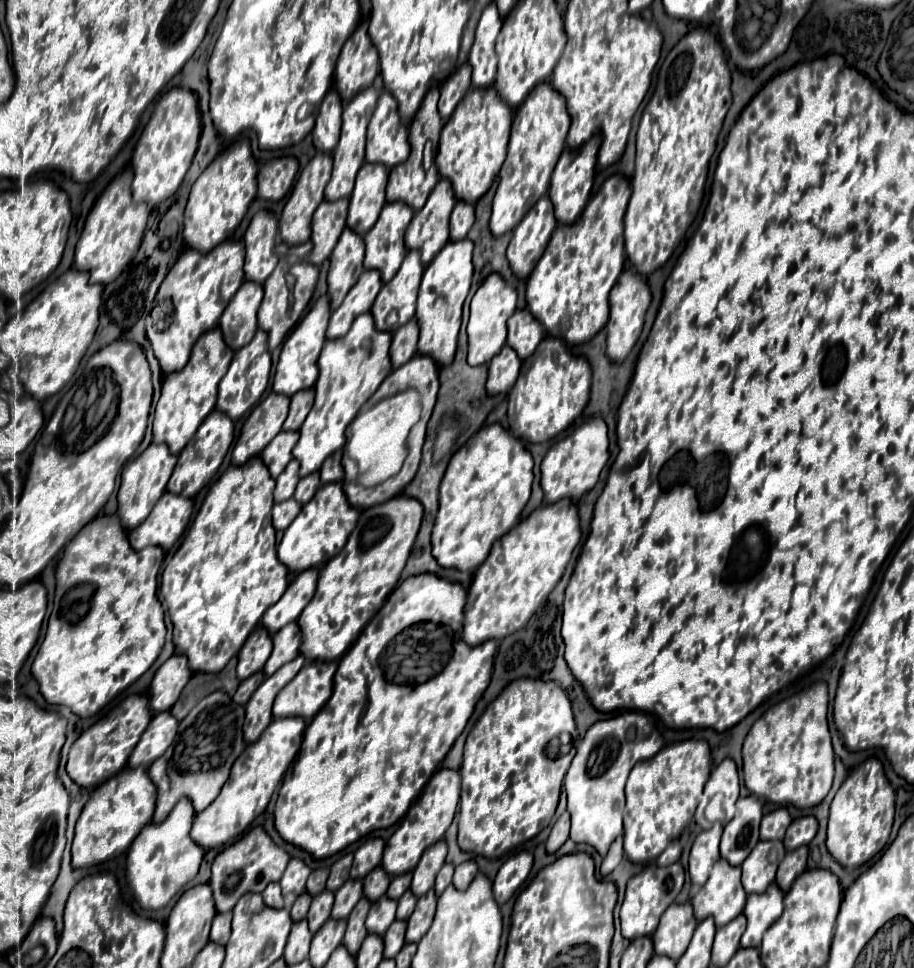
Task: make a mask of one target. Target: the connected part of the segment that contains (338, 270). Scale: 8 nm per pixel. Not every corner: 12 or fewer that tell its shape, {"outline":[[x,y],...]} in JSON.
{"outline":[[344,228],[328,270],[330,310],[364,272],[364,240]]}

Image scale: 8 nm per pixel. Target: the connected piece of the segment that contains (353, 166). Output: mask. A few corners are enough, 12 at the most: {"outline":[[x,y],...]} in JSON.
{"outline":[[374,88],[354,96],[342,114],[342,136],[324,198],[352,194],[364,164]]}

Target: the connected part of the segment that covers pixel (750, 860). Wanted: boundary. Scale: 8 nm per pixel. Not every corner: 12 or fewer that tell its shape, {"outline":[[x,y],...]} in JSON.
{"outline":[[778,840],[756,844],[742,864],[746,894],[774,882],[786,850]]}

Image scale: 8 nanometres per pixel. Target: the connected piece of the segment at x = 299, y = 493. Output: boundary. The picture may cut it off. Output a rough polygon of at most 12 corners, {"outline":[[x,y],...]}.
{"outline":[[318,472],[302,478],[296,486],[294,500],[306,504],[318,486]]}

